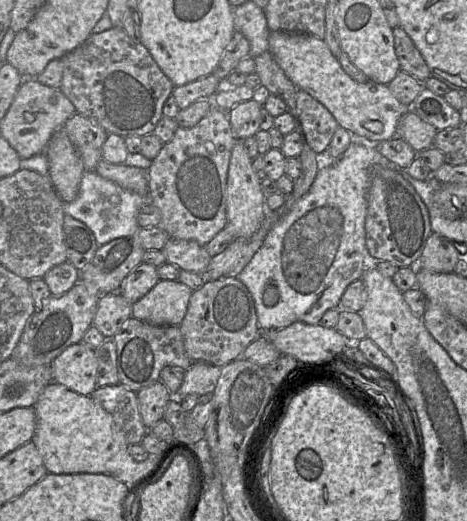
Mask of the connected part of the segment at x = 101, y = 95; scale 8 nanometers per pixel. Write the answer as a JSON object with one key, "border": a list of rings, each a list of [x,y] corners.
{"border":[[[113,27],[102,33],[92,33],[82,45],[60,60],[63,63],[60,90],[75,107],[76,114],[90,119],[108,134],[123,138],[154,134],[157,123],[164,116],[163,107],[175,86],[142,43],[133,41],[121,27]]]}

